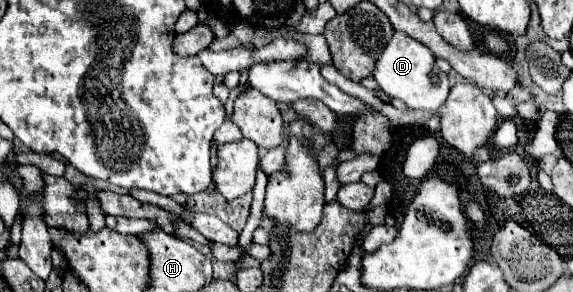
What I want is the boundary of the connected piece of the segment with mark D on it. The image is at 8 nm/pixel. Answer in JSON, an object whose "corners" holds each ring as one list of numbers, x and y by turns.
{"corners":[[403,32,393,34,391,42,377,60,373,76,387,96,403,100,409,108,437,110,449,96,447,74,441,72,439,66,435,64,435,56,431,54,431,50]]}

